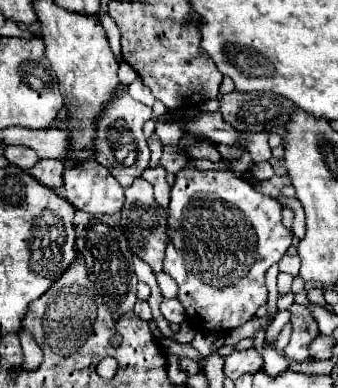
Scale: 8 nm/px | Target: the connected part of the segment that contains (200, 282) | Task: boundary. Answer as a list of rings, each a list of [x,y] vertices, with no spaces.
[[[190,164],[178,172],[172,186],[168,208],[168,238],[178,252],[166,252],[164,272],[178,284],[176,300],[184,306],[188,322],[206,332],[226,332],[254,318],[256,310],[266,304],[268,290],[264,276],[290,248],[292,236],[282,226],[282,206],[270,196],[262,196],[252,184],[234,172],[198,172]]]

